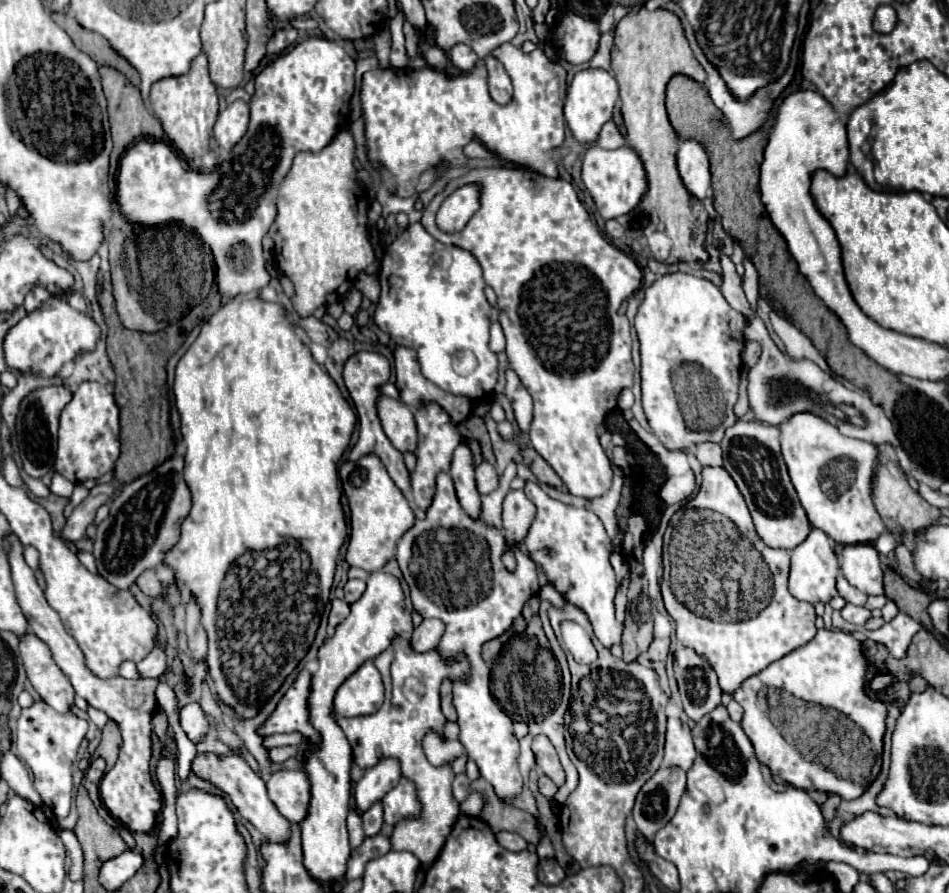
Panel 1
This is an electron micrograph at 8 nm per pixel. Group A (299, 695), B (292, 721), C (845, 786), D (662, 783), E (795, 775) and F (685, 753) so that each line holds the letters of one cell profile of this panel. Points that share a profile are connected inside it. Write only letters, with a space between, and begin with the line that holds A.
A B
C E
D
F

